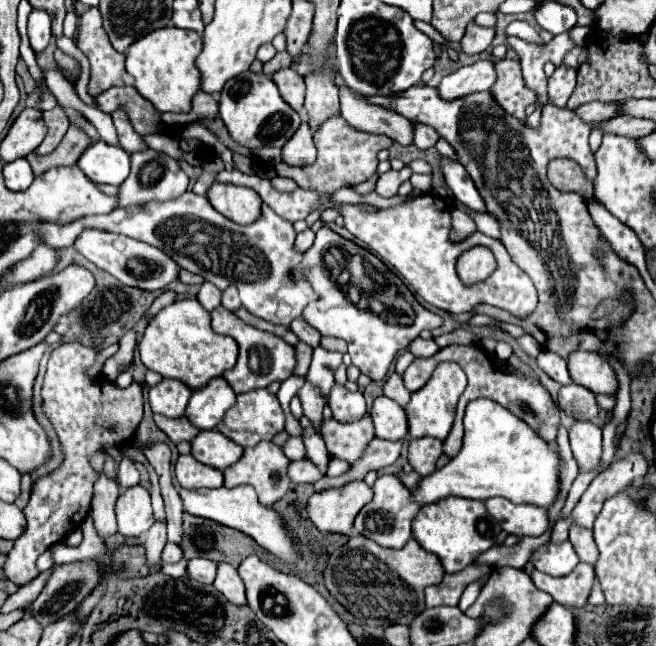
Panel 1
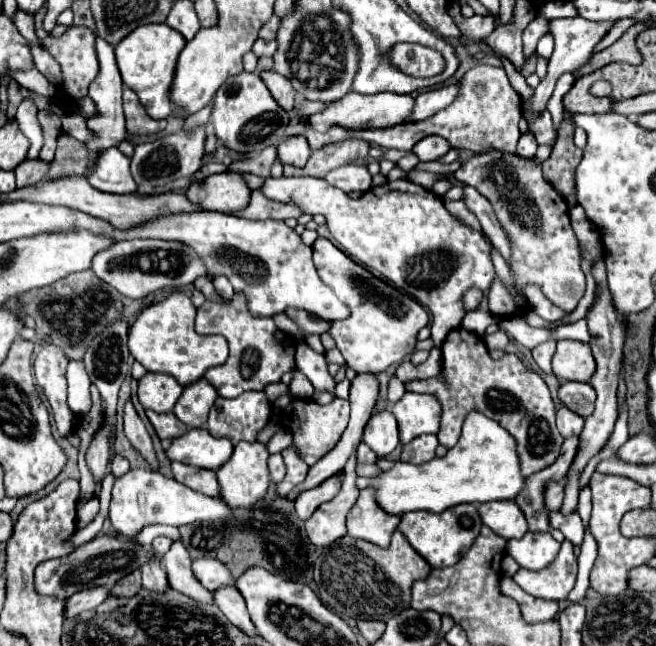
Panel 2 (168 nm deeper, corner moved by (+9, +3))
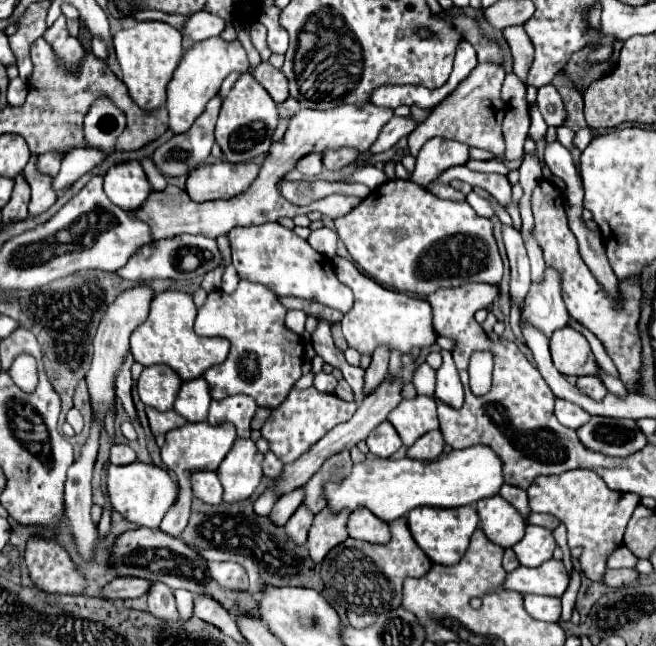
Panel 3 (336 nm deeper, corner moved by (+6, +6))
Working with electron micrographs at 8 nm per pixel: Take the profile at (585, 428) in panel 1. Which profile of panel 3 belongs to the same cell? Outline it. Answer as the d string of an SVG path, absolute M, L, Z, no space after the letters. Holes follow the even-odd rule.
M556 399L556 417L562 425L570 427L570 429L578 429L582 427L584 423L590 421L590 413L586 413L584 409L580 409L578 405L570 403L570 401L564 401L564 399Z

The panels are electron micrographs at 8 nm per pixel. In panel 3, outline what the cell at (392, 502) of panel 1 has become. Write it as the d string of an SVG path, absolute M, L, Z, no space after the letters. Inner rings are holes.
M358 507L348 519L348 533L354 539L362 539L368 543L388 543L390 541L390 527L386 521L378 519L372 511Z

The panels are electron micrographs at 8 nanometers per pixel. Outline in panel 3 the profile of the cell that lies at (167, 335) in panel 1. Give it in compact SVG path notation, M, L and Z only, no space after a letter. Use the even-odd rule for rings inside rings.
M164 291L156 295L150 303L148 319L130 337L132 357L144 367L164 363L172 367L184 381L202 377L206 369L226 359L230 343L228 339L222 337L198 337L192 329L194 317L196 317L196 305L192 301L192 295L182 291Z

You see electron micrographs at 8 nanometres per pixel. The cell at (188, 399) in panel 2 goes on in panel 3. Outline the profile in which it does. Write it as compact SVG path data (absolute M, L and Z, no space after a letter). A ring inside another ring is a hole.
M198 377L198 379L182 383L180 393L174 401L174 411L178 411L190 423L206 421L210 401L212 401L210 387L204 377Z

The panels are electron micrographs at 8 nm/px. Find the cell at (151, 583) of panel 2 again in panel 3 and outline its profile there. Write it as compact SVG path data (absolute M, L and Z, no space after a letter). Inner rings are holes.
M154 581L154 591L150 591L150 595L148 595L148 611L166 621L178 619L174 595L172 595L170 587L166 587L166 583Z

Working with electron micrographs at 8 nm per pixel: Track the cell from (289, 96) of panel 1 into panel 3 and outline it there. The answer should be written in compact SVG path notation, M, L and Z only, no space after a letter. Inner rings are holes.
M260 63L252 75L278 105L288 99L288 79L282 75L280 69L274 69L270 63Z

